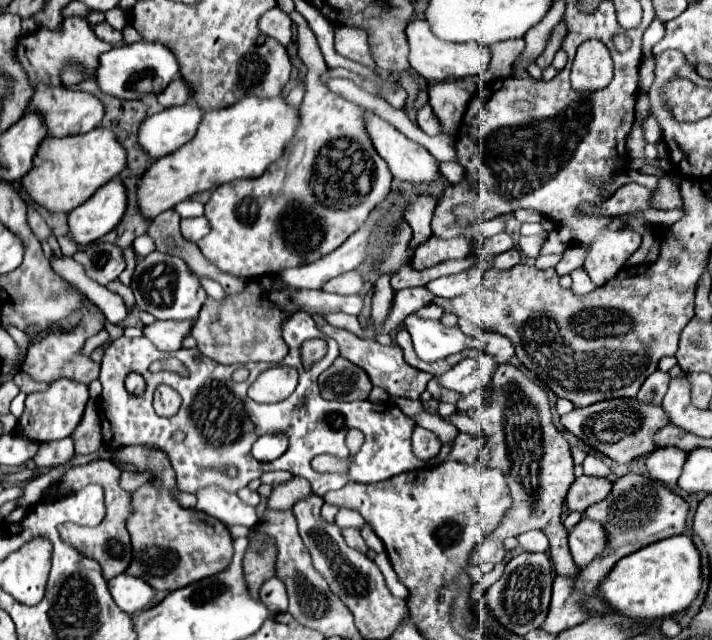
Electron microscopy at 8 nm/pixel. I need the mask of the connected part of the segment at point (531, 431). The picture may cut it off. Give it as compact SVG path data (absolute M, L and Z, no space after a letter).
M502 364L492 374L492 394L488 406L476 410L476 414L472 412L472 418L486 434L486 444L482 446L482 464L502 470L514 498L514 506L500 528L496 528L482 540L482 544L474 548L470 554L470 564L498 564L504 558L504 538L538 528L548 536L550 560L556 574L568 578L576 576L578 566L574 564L568 550L568 532L560 522L564 498L570 484L574 482L574 464L566 438L552 424L546 392L512 364Z

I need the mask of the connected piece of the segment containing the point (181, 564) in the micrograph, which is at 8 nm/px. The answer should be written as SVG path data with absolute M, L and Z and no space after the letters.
M126 446L126 448L118 448L112 454L112 462L118 466L130 464L136 468L138 474L152 476L146 484L142 484L138 490L132 492L132 514L128 516L126 522L132 540L132 562L126 568L126 574L142 578L154 590L172 592L228 568L234 550L226 526L220 520L196 508L182 508L176 502L174 470L164 450L148 448L148 446Z

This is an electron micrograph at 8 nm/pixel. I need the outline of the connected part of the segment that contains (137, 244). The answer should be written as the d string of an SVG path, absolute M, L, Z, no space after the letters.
M142 234L134 240L134 250L138 256L146 256L150 250L154 250L154 240L148 234Z

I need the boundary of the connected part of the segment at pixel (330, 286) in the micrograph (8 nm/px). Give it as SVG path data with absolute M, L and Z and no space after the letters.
M344 272L342 276L326 282L326 286L322 286L322 290L324 292L336 292L342 296L358 294L362 290L362 276L358 272Z

